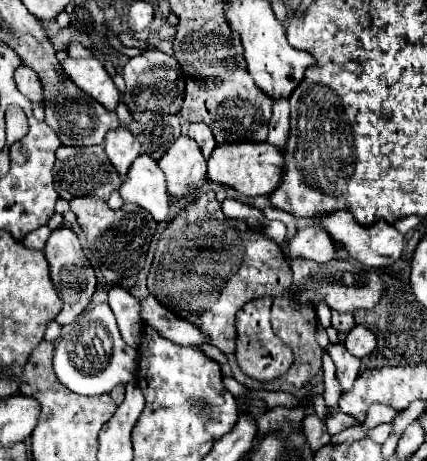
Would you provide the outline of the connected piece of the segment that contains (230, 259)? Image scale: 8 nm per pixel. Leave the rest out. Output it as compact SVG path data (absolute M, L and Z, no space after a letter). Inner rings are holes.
M203 192L201 196L197 196L197 200L193 204L189 204L189 208L173 218L167 228L163 230L159 244L157 244L157 252L147 276L147 288L149 294L153 294L167 310L177 312L187 312L187 320L201 330L203 336L207 336L209 344L217 346L229 360L233 378L237 382L241 382L243 386L251 388L251 390L283 390L283 392L295 392L299 388L303 388L307 382L311 382L311 378L321 370L321 346L315 340L315 332L317 332L317 314L315 314L315 306L309 306L309 312L301 312L301 306L297 306L297 302L293 302L291 308L291 294L289 294L289 284L293 282L293 274L289 268L289 262L285 260L281 248L277 242L263 238L259 234L249 232L249 228L241 222L241 220L229 220L225 218L223 210L221 210L221 202L217 202L215 192ZM263 296L273 296L273 306L271 306L271 322L273 322L273 330L275 334L293 350L295 364L289 368L289 372L285 376L279 376L277 380L271 382L257 382L249 376L245 376L235 360L235 314L237 310L241 310L247 302L255 300L255 298L263 298Z

